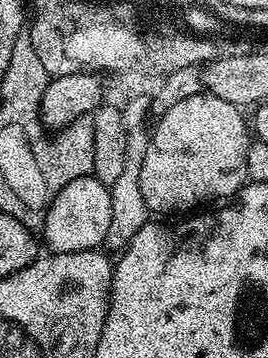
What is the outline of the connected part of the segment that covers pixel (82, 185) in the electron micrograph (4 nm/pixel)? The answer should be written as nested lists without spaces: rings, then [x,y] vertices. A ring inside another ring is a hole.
[[[86,175],[71,181],[58,191],[50,209],[46,213],[46,225],[41,235],[45,237],[46,247],[52,254],[92,251],[100,248],[109,231],[112,213],[110,188],[97,181],[94,175]]]

